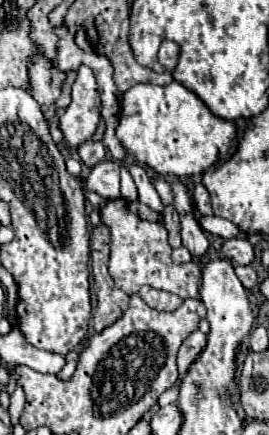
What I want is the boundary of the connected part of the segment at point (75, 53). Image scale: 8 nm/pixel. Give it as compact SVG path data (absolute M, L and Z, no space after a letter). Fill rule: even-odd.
M57 26L55 28L57 36L59 36L59 56L57 56L57 62L59 62L59 68L61 70L77 70L81 64L83 64L83 52L77 48L73 36L69 32L65 32L65 26Z

